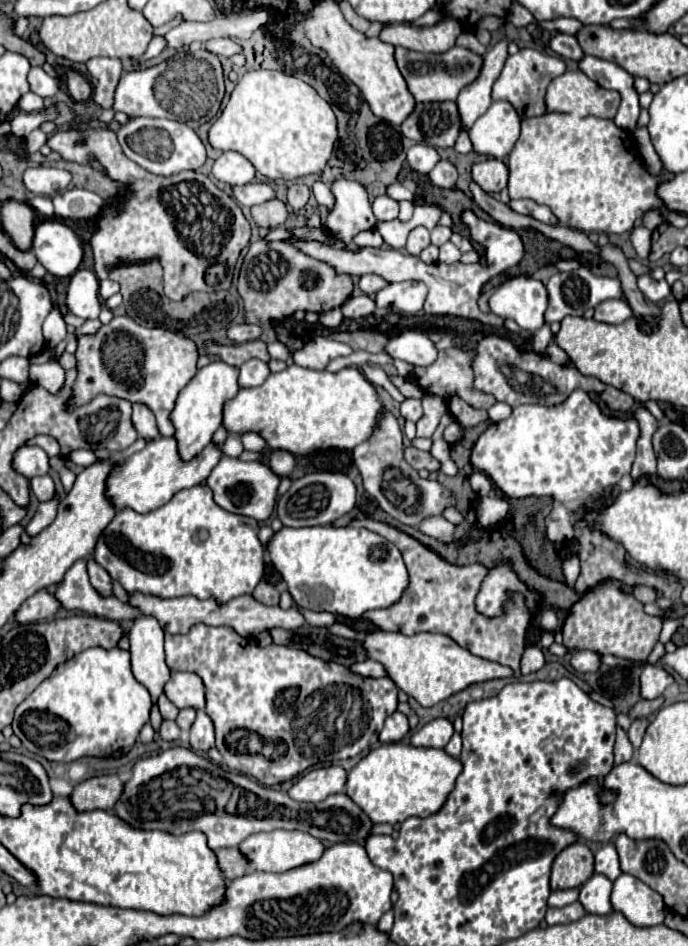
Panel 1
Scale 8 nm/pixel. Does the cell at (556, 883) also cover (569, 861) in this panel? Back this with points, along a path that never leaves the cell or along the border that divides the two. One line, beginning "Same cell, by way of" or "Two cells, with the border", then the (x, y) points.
Same cell, by way of (556, 868)

